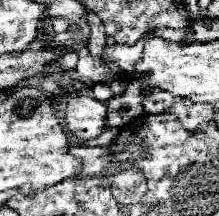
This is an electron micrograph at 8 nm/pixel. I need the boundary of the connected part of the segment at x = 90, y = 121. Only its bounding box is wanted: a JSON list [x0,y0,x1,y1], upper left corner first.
[66,97,107,139]

